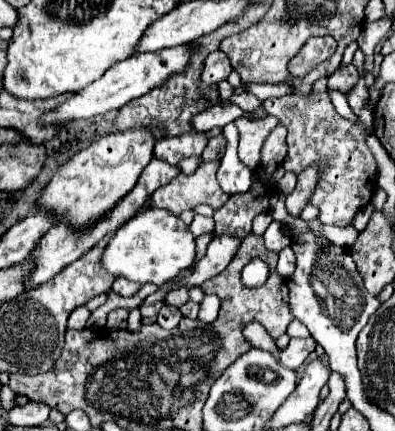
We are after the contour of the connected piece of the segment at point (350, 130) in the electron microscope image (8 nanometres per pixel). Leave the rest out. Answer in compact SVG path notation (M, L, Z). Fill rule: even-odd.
M358 83L348 93L348 103L352 111L360 117L360 125L350 123L342 119L334 107L328 93L312 93L310 97L300 95L284 95L284 97L272 97L262 103L262 109L268 115L278 117L282 125L288 129L288 155L284 159L284 169L300 173L310 163L322 161L328 165L324 177L320 179L310 203L320 209L318 219L326 225L338 225L346 227L350 225L354 213L368 205L372 199L372 193L376 189L376 161L370 153L370 149L364 143L364 129L372 127L374 117L372 111L364 107L364 101L368 97L368 91L364 83Z

